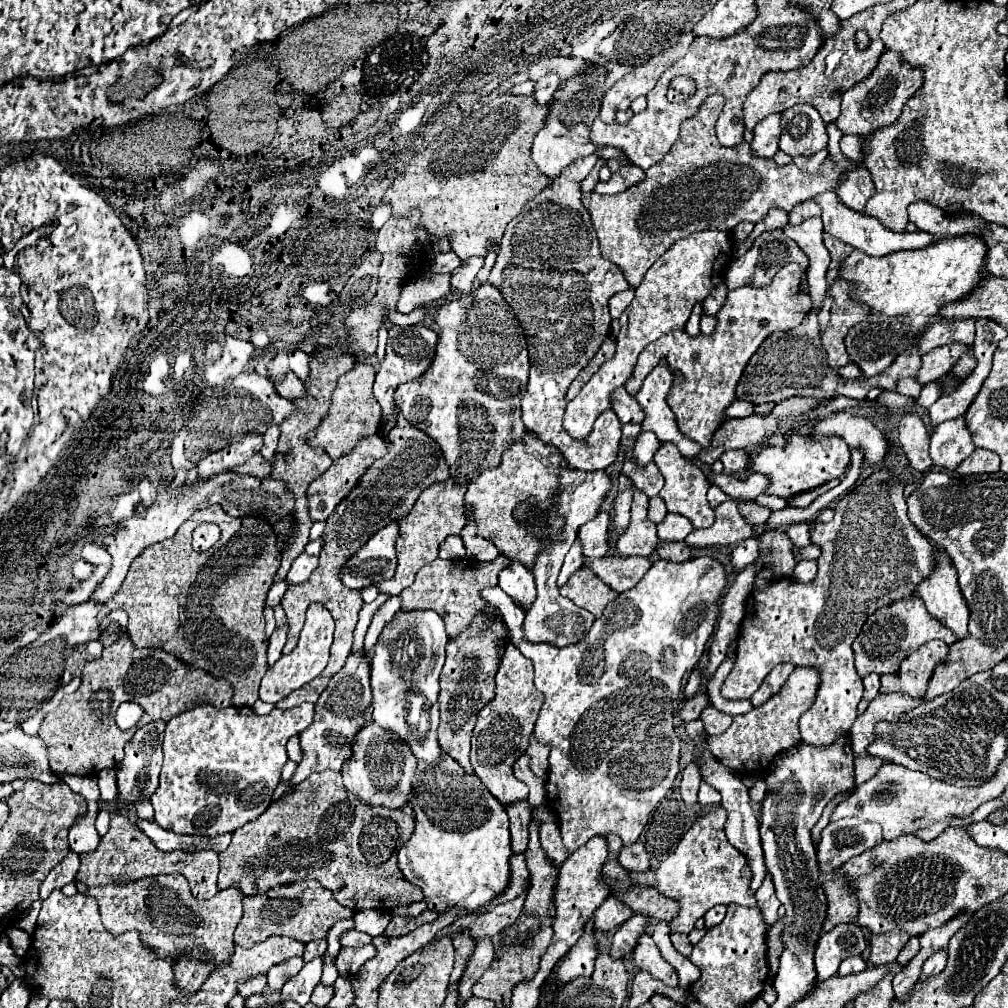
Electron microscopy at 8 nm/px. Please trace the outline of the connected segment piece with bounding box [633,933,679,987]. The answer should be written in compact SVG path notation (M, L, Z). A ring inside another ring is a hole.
M647 933L641 935L641 939L639 939L637 947L635 947L633 959L635 959L635 963L637 963L639 969L649 971L655 979L661 979L669 987L675 987L677 985L679 979L677 979L675 969L661 957L657 945L653 943L653 939Z

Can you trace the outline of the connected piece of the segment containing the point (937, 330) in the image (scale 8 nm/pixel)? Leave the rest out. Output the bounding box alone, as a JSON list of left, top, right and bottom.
[919,319,975,351]

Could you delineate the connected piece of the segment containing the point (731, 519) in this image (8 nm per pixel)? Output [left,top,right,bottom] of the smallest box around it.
[685,501,753,545]

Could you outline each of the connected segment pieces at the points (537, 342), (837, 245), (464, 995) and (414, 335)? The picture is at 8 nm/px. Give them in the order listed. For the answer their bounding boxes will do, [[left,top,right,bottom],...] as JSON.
[[483,155,629,471],[825,233,853,289],[459,937,493,1007],[373,307,437,431]]

